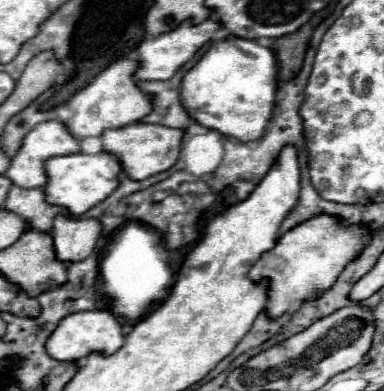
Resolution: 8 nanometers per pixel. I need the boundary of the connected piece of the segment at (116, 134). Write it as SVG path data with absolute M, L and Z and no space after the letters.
M128 124L124 128L102 132L100 140L102 140L102 150L116 156L116 160L122 166L122 172L130 180L144 180L144 178L164 172L176 164L182 134L184 134L182 130L174 130L174 128L158 126L158 124Z

